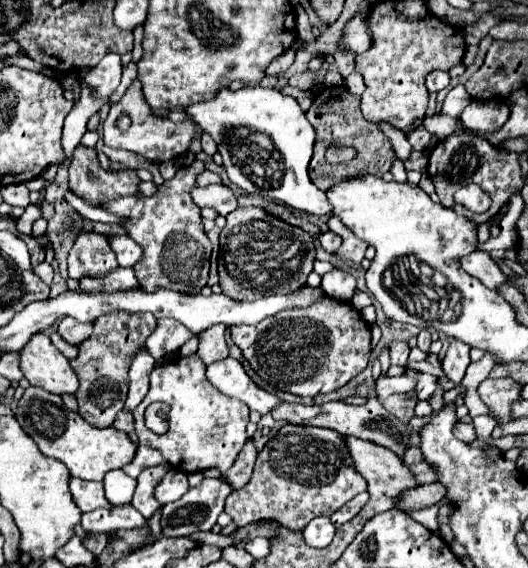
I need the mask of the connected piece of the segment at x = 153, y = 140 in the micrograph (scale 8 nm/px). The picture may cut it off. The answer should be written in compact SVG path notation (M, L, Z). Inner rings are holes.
M137 80L129 86L129 90L121 98L121 102L111 106L111 112L109 112L109 116L105 120L105 126L103 126L103 139L106 146L137 152L143 158L147 158L149 162L159 162L159 164L167 162L167 160L177 160L183 154L187 154L193 138L197 138L197 130L191 122L175 124L165 116L153 116L151 114L151 106L145 102L145 96L141 92L141 84ZM123 114L131 118L131 126L125 132L121 132L117 128L117 120Z

